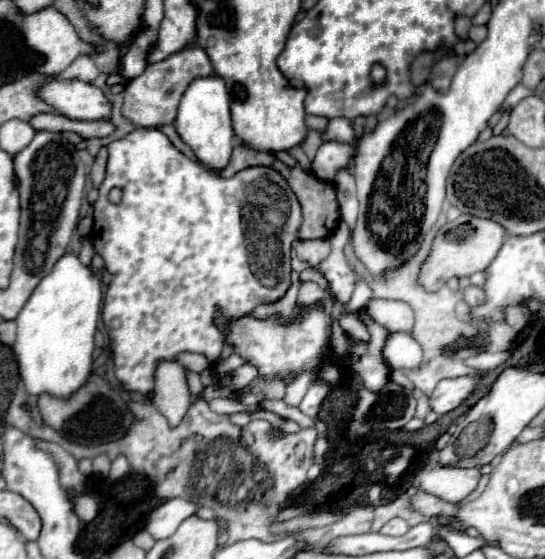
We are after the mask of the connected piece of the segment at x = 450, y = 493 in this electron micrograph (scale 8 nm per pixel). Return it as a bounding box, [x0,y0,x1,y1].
[415,463,481,501]

